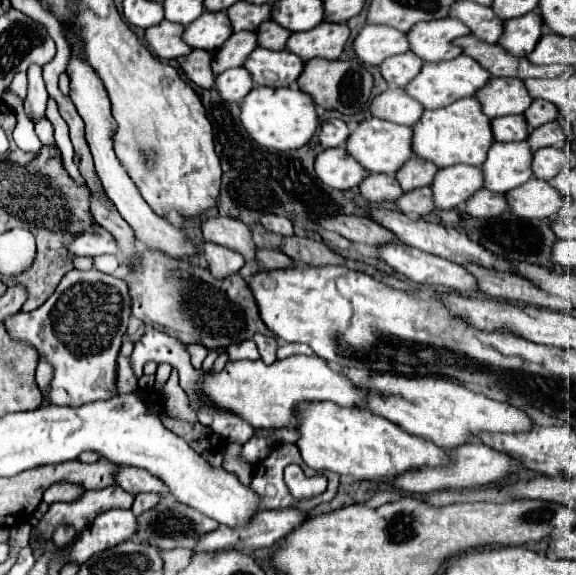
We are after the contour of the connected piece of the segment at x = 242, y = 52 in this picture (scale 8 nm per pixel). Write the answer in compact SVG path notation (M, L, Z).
M236 32L216 50L212 58L212 72L220 74L228 68L238 68L244 64L244 60L250 56L250 52L256 48L256 34L254 32Z

